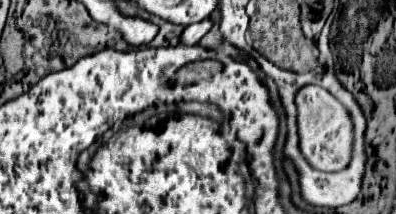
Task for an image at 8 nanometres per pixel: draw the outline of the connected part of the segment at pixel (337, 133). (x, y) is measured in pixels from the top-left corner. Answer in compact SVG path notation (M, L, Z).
M309 84L297 90L295 94L297 106L297 134L299 134L299 150L303 158L315 170L337 172L345 168L351 160L351 142L353 142L353 124L349 112L333 98L325 88Z

